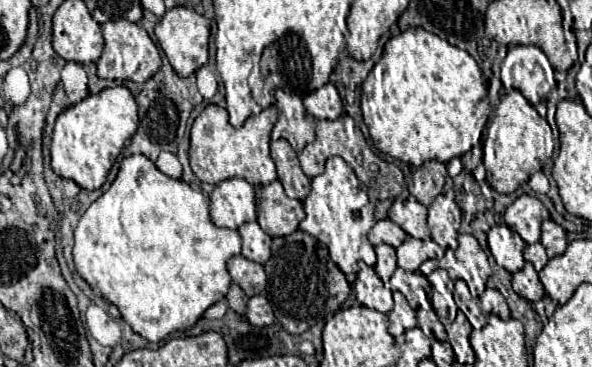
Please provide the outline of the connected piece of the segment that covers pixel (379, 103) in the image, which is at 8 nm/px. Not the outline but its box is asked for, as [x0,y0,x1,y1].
[361,27,491,167]

